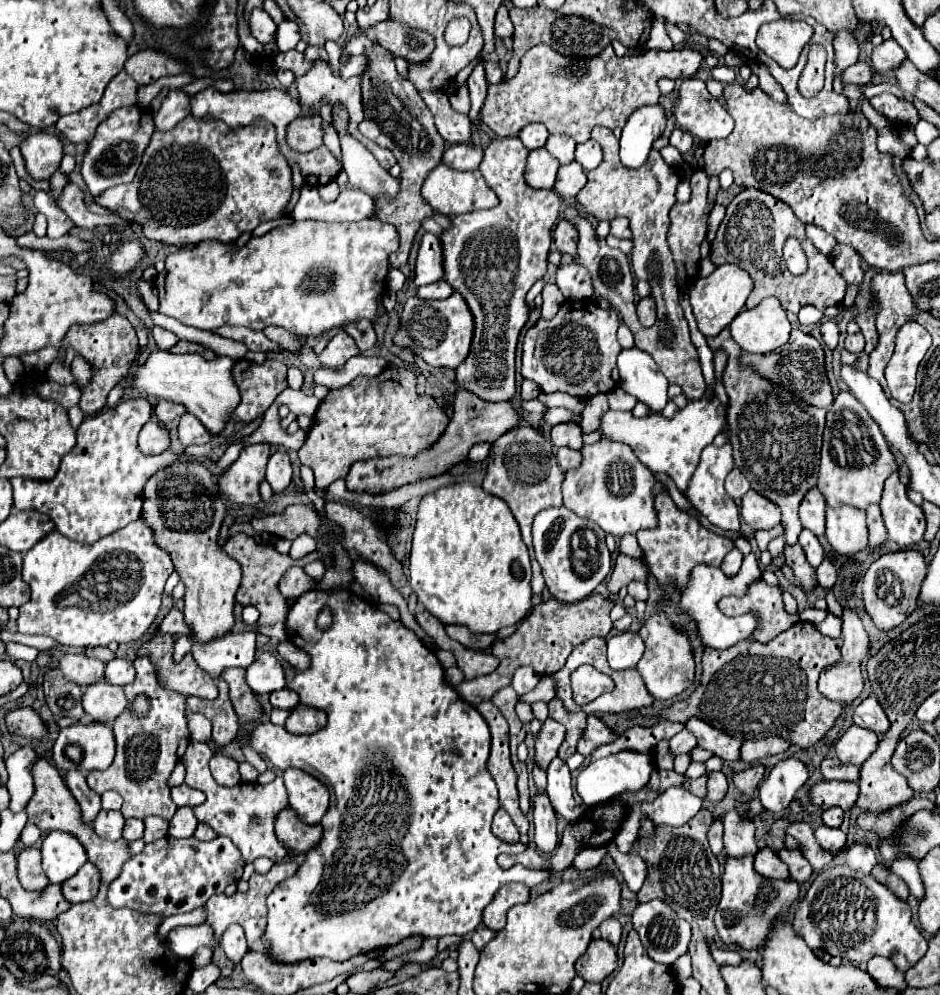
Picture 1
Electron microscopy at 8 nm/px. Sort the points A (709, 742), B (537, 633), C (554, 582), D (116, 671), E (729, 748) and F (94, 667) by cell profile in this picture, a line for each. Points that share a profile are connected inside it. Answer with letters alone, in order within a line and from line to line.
A E
B
C
D
F

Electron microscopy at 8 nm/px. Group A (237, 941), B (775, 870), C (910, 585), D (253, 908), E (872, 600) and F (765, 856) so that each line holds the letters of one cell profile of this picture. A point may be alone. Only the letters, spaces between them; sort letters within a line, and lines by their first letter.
A
B F
C E
D

